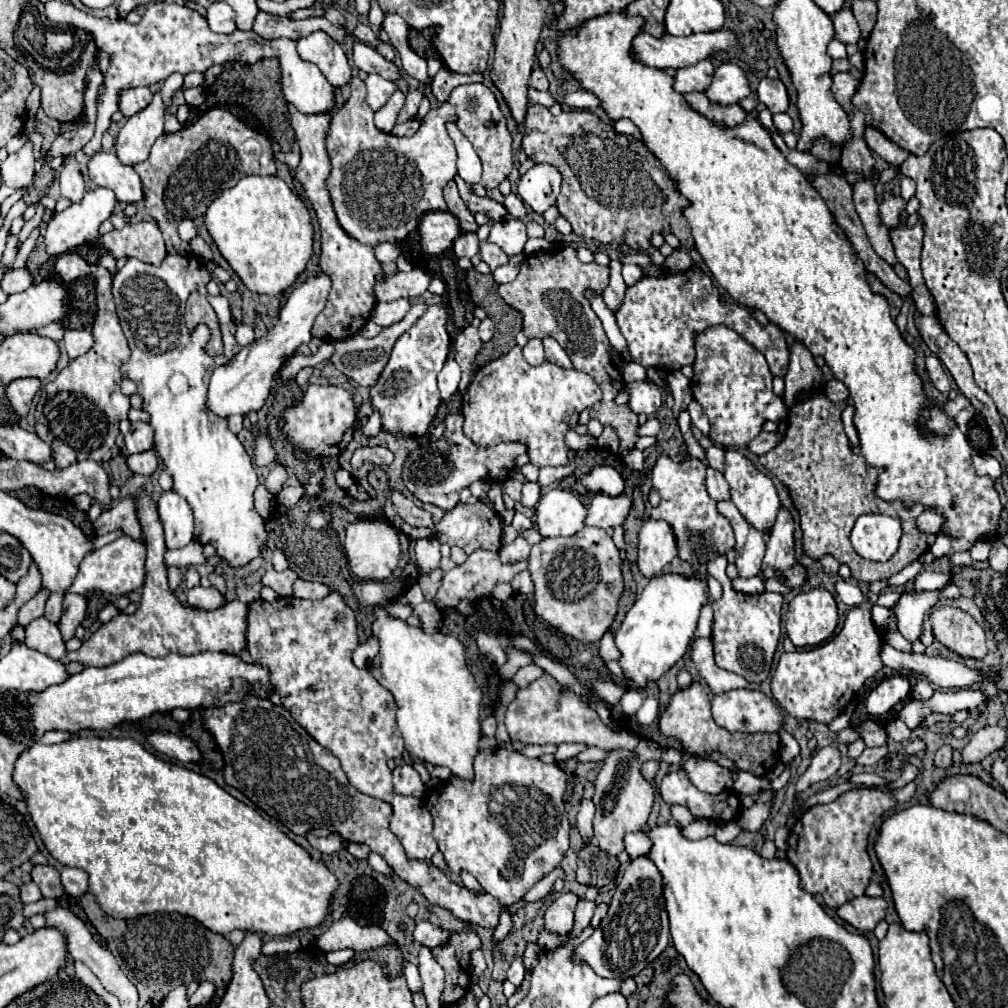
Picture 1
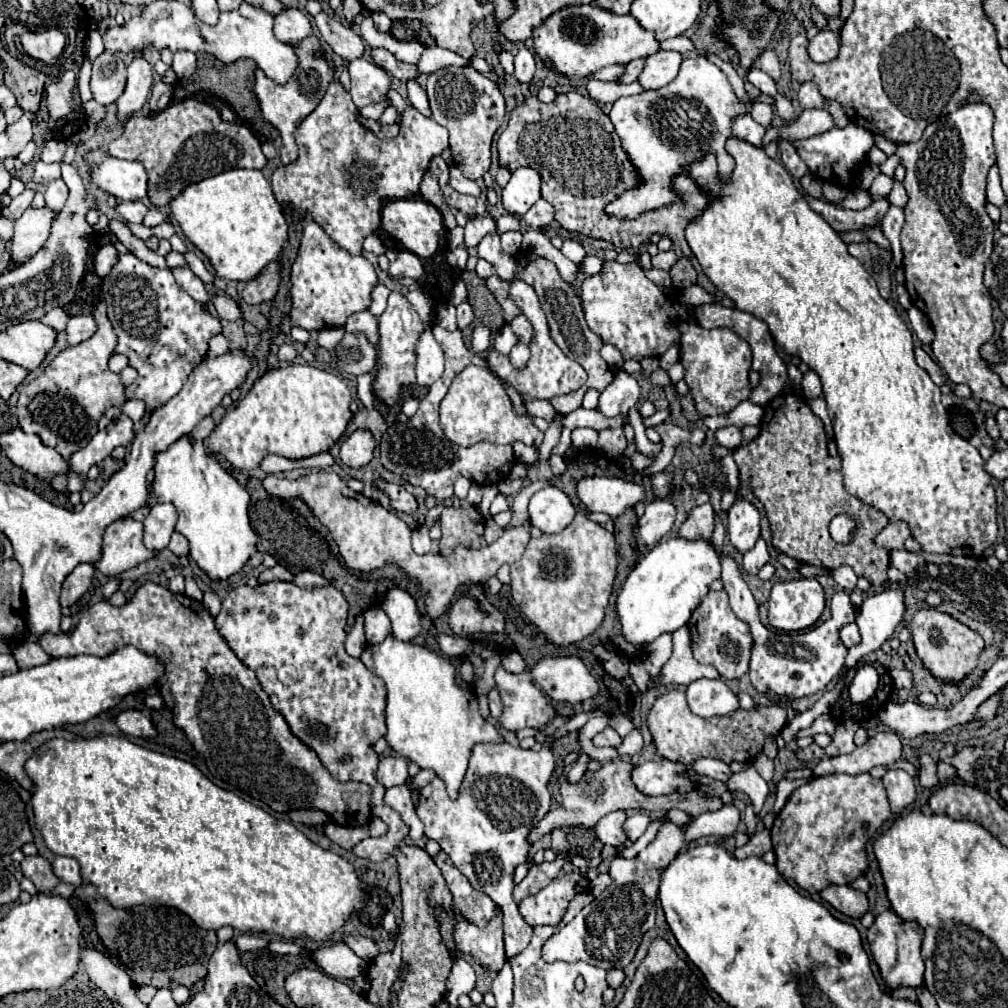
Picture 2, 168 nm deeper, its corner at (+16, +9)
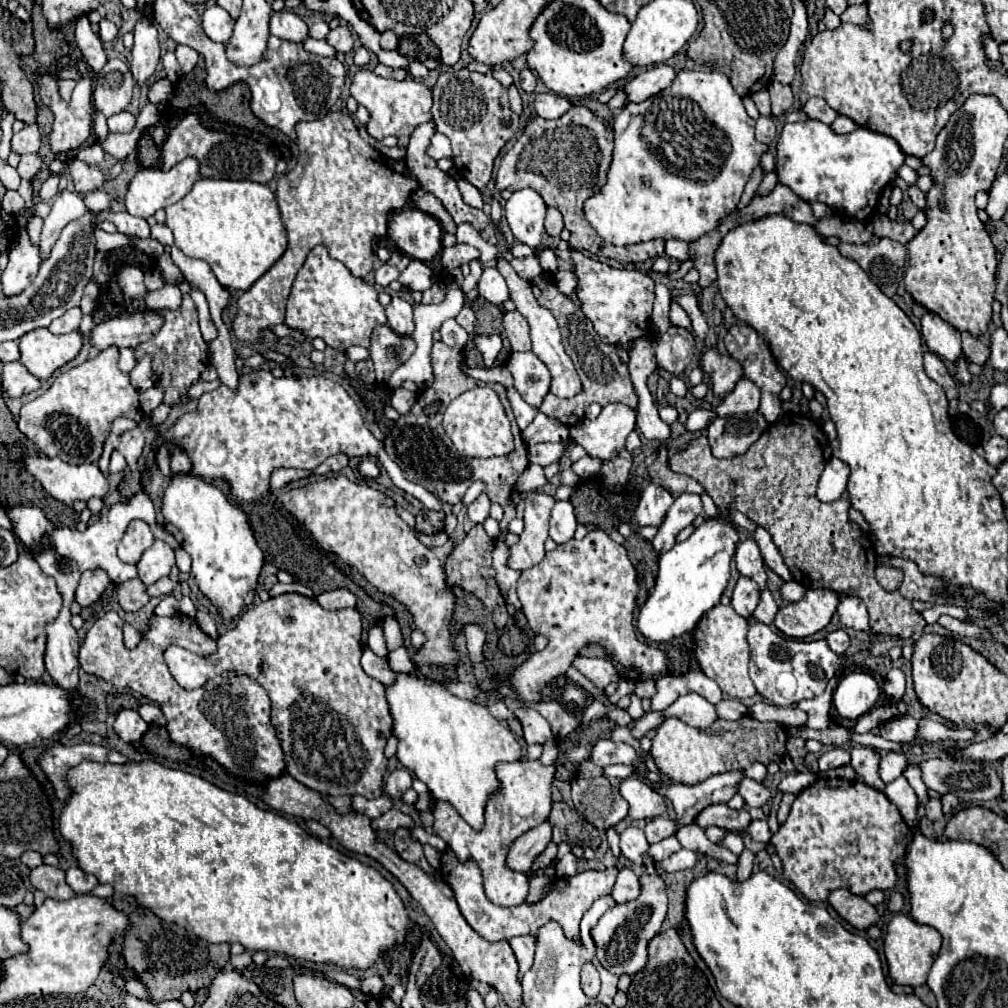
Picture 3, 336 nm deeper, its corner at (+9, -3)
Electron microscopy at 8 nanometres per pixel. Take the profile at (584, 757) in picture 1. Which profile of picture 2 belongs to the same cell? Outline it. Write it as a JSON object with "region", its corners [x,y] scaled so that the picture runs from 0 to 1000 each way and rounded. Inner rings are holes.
{"region":[[[629,723],[629,725],[625,725],[625,727],[619,731],[617,739],[613,741],[613,747],[615,747],[615,749],[623,749],[623,751],[627,751],[629,747],[633,747],[633,745],[637,743],[637,739],[639,739],[637,729],[635,729],[633,723]]]}

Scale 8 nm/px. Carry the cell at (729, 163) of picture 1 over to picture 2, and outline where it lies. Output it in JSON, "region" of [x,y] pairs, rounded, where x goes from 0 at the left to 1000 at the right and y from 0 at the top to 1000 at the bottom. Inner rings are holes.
{"region":[[[724,136],[720,140],[720,150],[730,158],[730,168],[728,168],[726,180],[722,180],[722,182],[718,182],[710,176],[710,156],[708,154],[702,154],[696,160],[683,166],[683,174],[700,191],[708,193],[708,201],[692,217],[688,217],[681,227],[681,239],[683,239],[685,247],[688,249],[692,261],[696,263],[696,269],[710,283],[710,287],[716,289],[728,301],[730,307],[746,311],[752,316],[756,316],[762,322],[770,342],[774,342],[780,352],[792,354],[813,374],[815,388],[817,388],[817,394],[821,400],[821,410],[823,410],[825,422],[827,422],[827,438],[831,443],[831,451],[835,455],[837,485],[843,491],[847,491],[849,495],[857,497],[859,501],[875,507],[883,519],[897,517],[903,523],[905,533],[913,539],[913,543],[917,547],[974,555],[978,551],[978,547],[984,545],[984,541],[988,539],[988,529],[990,529],[990,525],[988,525],[988,489],[984,483],[984,473],[978,469],[976,455],[972,453],[970,445],[944,428],[944,424],[940,420],[940,410],[933,398],[933,384],[925,380],[925,376],[921,374],[921,368],[915,366],[907,356],[905,330],[901,328],[897,316],[889,311],[889,307],[879,297],[873,295],[869,279],[853,263],[853,259],[839,249],[839,241],[833,237],[833,233],[815,217],[815,213],[812,213],[810,209],[806,209],[802,205],[802,201],[798,199],[798,193],[792,189],[792,186],[788,184],[784,172],[778,168],[776,162],[764,158],[754,146],[748,146],[730,136]]]}

